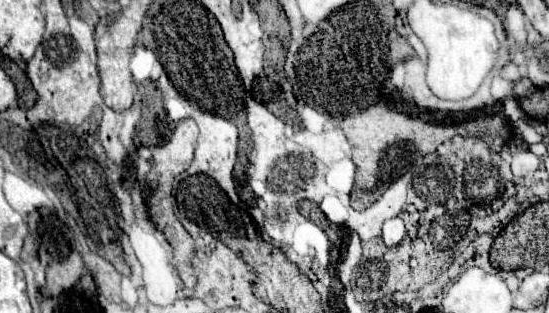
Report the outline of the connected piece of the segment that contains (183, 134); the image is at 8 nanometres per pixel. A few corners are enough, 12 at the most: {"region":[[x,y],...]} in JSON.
{"region":[[184,120],[164,146],[152,148],[154,184],[172,196],[170,182],[184,172],[198,138],[194,120]]}

